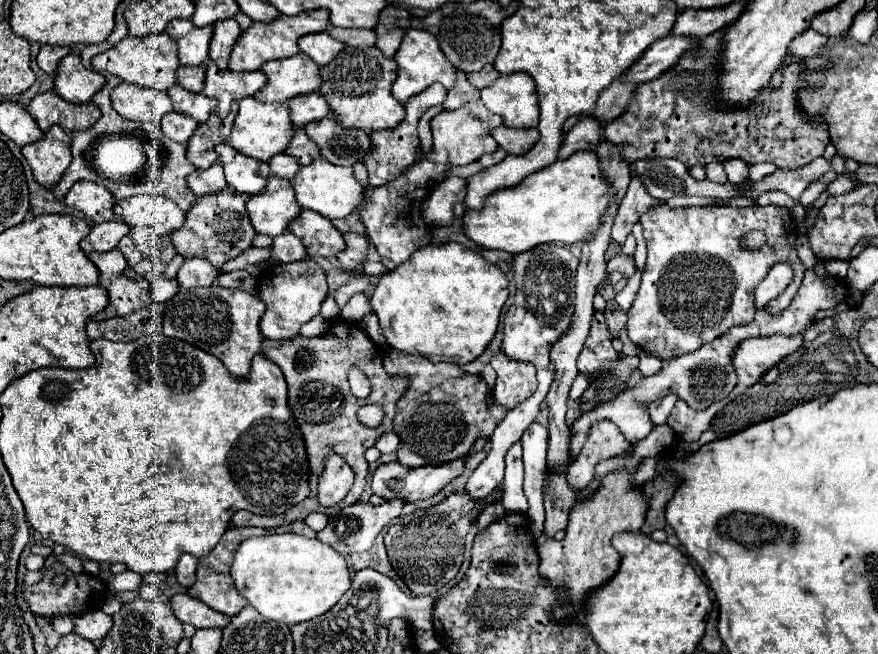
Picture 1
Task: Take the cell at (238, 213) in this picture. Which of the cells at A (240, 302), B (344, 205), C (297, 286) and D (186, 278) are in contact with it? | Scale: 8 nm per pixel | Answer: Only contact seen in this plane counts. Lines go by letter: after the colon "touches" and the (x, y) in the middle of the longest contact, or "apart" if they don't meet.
A: apart
B: apart
C: apart
D: touches (206, 259)

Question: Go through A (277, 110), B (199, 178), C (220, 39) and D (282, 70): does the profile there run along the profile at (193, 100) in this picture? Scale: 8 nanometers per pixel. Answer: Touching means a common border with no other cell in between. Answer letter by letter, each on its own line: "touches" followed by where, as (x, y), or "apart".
A: apart
B: apart
C: apart
D: apart

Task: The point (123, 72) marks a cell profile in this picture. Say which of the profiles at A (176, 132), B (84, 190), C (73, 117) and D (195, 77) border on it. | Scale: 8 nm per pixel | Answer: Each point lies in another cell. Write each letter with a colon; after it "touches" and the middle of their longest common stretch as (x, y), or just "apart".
A: apart
B: apart
C: apart
D: touches (175, 74)

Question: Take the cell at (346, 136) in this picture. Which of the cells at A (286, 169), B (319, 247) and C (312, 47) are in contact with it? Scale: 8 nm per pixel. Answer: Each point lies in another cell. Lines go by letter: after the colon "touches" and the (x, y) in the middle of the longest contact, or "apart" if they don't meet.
A: apart
B: apart
C: apart

